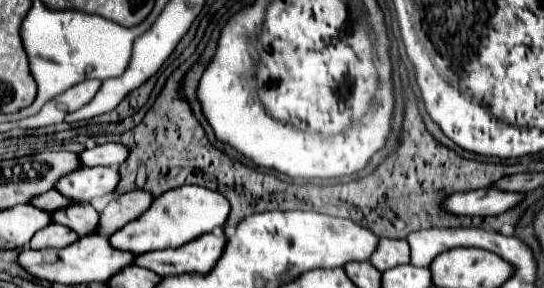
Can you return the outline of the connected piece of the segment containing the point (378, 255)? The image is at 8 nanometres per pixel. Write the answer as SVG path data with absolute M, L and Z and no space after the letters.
M380 239L378 249L370 257L370 263L378 271L388 271L392 267L406 265L406 263L410 263L410 247L402 239L398 239L398 241L394 241L394 239Z

